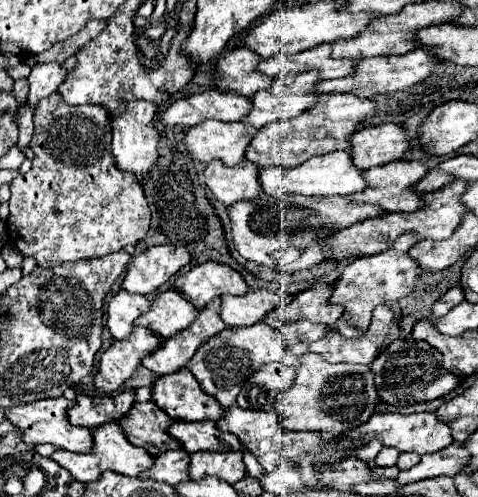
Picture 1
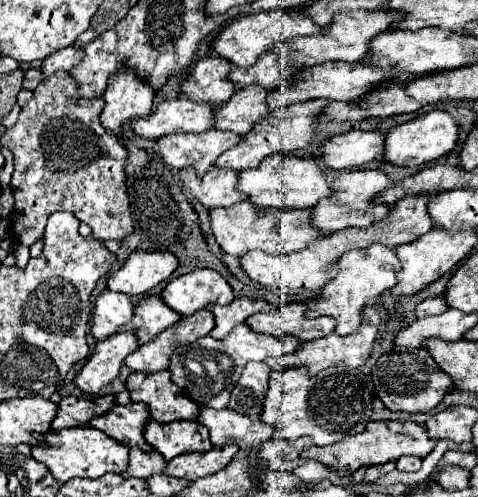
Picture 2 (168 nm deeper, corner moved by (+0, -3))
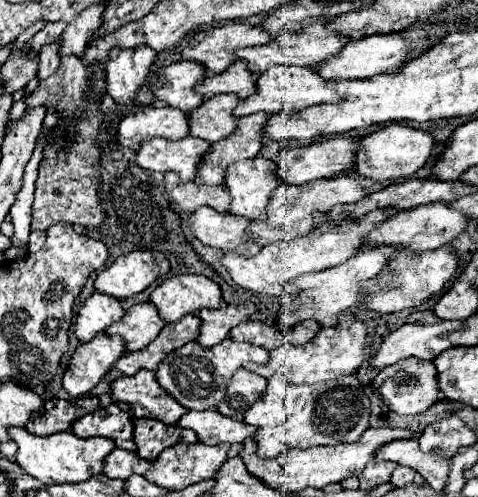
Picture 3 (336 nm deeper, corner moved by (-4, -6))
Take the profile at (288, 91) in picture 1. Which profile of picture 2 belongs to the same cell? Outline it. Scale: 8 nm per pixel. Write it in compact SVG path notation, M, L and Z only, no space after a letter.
M255 84L241 88L229 102L221 104L219 112L215 114L215 128L245 136L263 116L267 116L267 112L271 112L267 108L269 94L271 90L255 88Z

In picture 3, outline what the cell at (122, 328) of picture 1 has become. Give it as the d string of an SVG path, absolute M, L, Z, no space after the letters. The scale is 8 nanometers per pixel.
M95 291L79 309L75 317L75 337L79 341L89 341L95 333L105 331L111 323L123 317L123 307L119 299Z

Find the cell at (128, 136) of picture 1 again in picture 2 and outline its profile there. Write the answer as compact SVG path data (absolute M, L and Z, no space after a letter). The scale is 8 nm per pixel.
M117 72L109 78L109 86L103 94L103 128L107 128L117 138L123 138L123 124L129 118L149 116L153 110L155 92L137 80L133 72Z

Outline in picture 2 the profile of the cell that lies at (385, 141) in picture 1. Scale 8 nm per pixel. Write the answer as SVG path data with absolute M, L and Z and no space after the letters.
M351 130L333 136L321 146L321 162L331 170L353 170L355 166L381 160L385 156L385 134Z

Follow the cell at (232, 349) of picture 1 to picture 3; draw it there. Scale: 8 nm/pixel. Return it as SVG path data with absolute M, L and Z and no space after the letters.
M229 337L221 343L217 343L215 347L201 347L199 343L191 341L175 351L171 351L157 367L155 377L157 383L169 391L169 395L173 395L175 401L179 401L179 405L183 405L185 409L195 409L195 411L203 411L203 409L213 409L217 407L217 403L223 399L225 391L227 391L227 383L231 379L231 375L243 367L243 363L253 361L253 363L267 363L269 361L269 351L251 343L235 343Z

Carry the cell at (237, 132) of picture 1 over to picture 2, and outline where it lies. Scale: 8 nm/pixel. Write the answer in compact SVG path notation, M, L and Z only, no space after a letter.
M207 130L201 134L169 134L159 138L161 158L167 166L185 168L193 166L199 176L215 168L215 160L231 146L235 146L241 136L223 130Z

